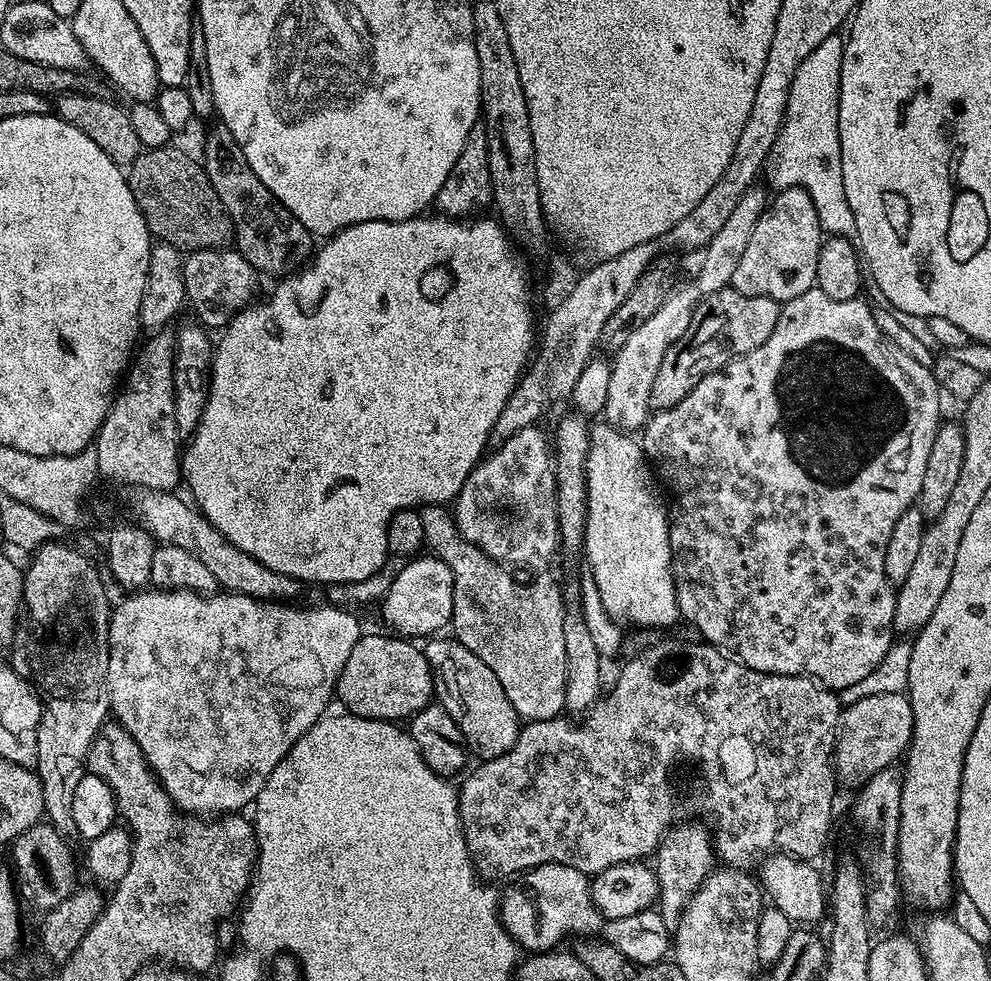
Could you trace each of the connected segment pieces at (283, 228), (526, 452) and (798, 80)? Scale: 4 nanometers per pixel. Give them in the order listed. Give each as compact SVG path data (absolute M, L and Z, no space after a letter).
M217 123L215 127L209 130L204 140L202 163L204 172L210 178L210 186L214 186L214 194L218 194L232 220L235 251L240 252L242 258L246 258L246 262L263 275L265 272L268 276L280 278L299 269L313 255L312 233L302 226L302 222L298 222L298 218L294 218L294 214L290 214L290 210L286 210L286 206L282 206L282 202L278 202L278 198L274 198L274 194L270 194L270 190L266 190L258 174L250 170L246 154L242 154L227 126Z
M533 426L518 430L513 437L507 438L495 449L496 453L493 456L485 455L473 468L467 482L460 487L460 492L454 501L457 532L466 542L481 548L490 559L507 562L513 569L547 569L544 567L547 566L548 559L558 552L556 475L552 469L549 443L544 442L544 436L538 429L539 427Z
M837 34L826 38L798 66L792 79L784 124L777 134L770 155L773 189L801 188L810 194L818 222L825 233L845 238L855 237L854 210L846 202L846 186L842 186L842 150L838 138L838 94L844 57L845 37Z

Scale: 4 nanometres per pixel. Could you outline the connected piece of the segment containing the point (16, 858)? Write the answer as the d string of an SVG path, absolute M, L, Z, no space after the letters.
M41 822L30 826L10 845L12 864L16 867L14 880L18 885L18 895L25 905L37 908L40 914L49 912L63 902L77 887L76 860L64 841L65 833L51 822Z

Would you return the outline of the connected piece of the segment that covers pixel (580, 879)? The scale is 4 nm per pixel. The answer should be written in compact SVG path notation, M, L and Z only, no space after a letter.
M543 864L528 869L509 884L512 885L505 892L499 893L500 921L525 953L551 952L563 945L560 943L571 932L576 938L584 938L603 929L605 918L592 901L592 886L587 872L574 870L574 866Z

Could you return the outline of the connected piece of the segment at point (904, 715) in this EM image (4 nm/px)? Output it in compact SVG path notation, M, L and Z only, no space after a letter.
M903 692L870 694L870 698L847 705L840 718L834 749L834 772L839 783L859 785L878 774L878 770L893 767L907 753L913 726L912 707Z

